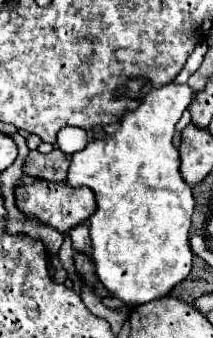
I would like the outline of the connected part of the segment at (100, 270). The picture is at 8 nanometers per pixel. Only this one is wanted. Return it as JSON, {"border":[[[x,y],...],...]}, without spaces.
{"border":[[[170,82],[162,88],[154,88],[144,94],[136,112],[128,112],[116,124],[104,126],[106,140],[90,138],[84,150],[72,154],[66,182],[74,188],[88,186],[96,196],[96,212],[88,220],[96,274],[106,290],[114,298],[122,300],[128,310],[170,294],[172,288],[192,270],[190,220],[194,214],[194,196],[190,186],[180,176],[178,148],[172,140],[182,112],[192,102],[192,94],[194,92],[188,84]]]}

